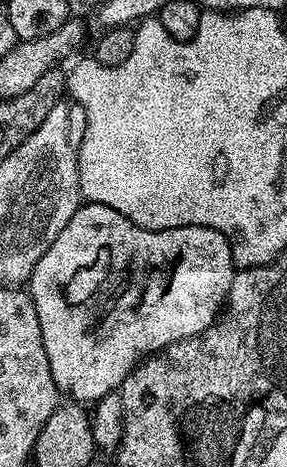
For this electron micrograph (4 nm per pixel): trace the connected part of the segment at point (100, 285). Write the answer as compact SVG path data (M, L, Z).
M83 202L72 217L72 221L68 221L68 225L60 229L60 237L56 237L56 241L48 245L48 253L44 253L40 261L36 261L36 269L30 274L28 280L28 290L36 305L36 313L40 317L40 337L44 337L44 353L48 353L48 369L52 369L52 381L56 381L59 392L83 405L93 405L108 393L118 391L131 371L149 355L154 355L181 339L191 339L204 329L208 329L223 310L226 296L230 294L235 270L236 264L232 257L230 240L224 237L224 233L216 233L216 229L177 227L153 231L128 221L124 213L116 213L116 209L108 209L108 205Z

